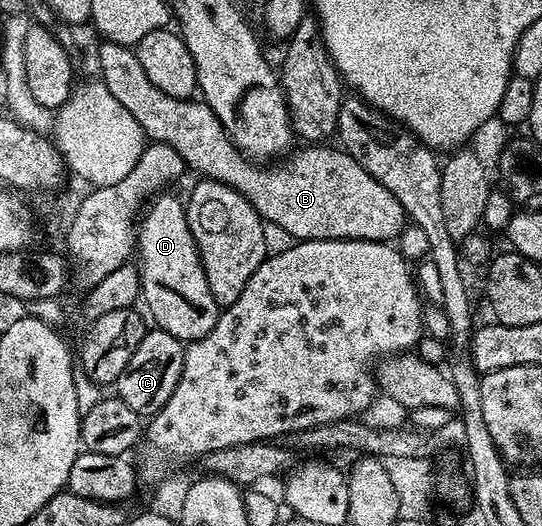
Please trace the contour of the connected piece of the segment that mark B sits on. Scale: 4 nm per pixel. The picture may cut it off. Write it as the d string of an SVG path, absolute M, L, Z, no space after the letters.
M104 41L101 46L99 78L114 95L114 99L118 99L118 103L122 103L122 107L126 107L126 111L130 111L134 119L138 119L138 127L142 127L145 138L174 147L183 158L185 166L189 170L197 169L201 178L234 187L234 191L243 195L265 222L273 221L278 228L285 229L296 241L343 239L388 243L399 238L406 224L406 214L402 203L389 189L382 187L382 183L378 183L374 175L367 173L358 161L345 153L343 148L327 149L329 147L327 144L312 143L304 147L308 149L300 149L296 154L293 152L276 163L281 163L281 165L267 169L264 166L267 164L257 163L240 152L240 148L228 138L228 132L222 127L218 115L214 115L212 108L202 99L181 99L174 95L166 95L166 91L158 91L158 87L154 87L154 83L150 83L150 79L146 76L146 70L136 57L135 48L120 45L116 41Z

